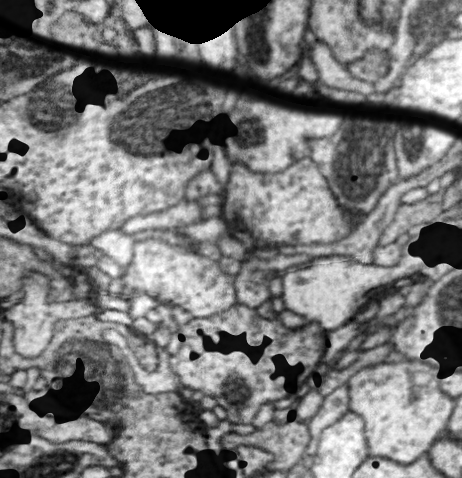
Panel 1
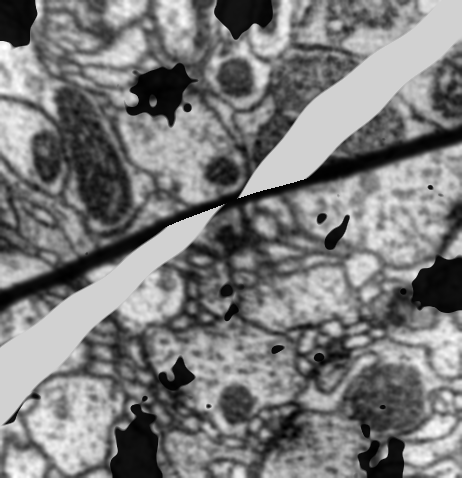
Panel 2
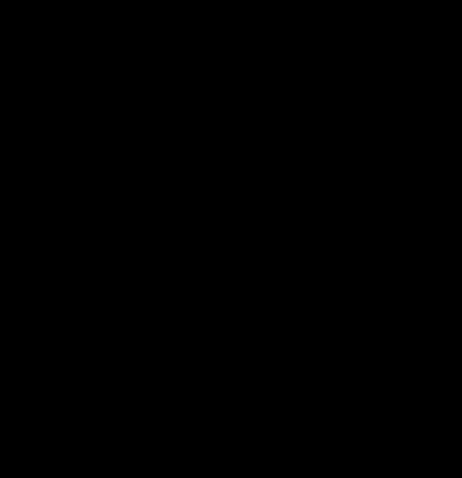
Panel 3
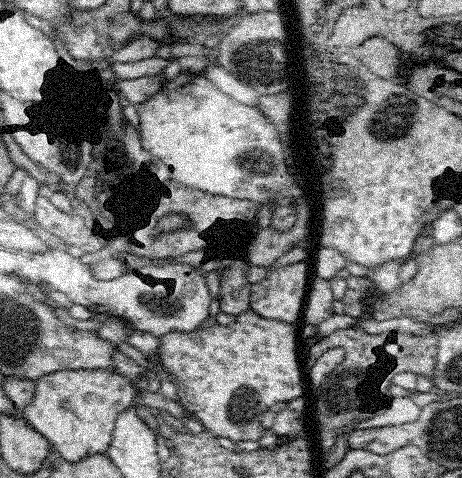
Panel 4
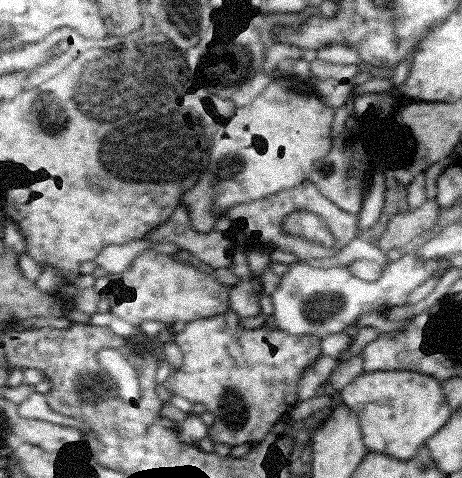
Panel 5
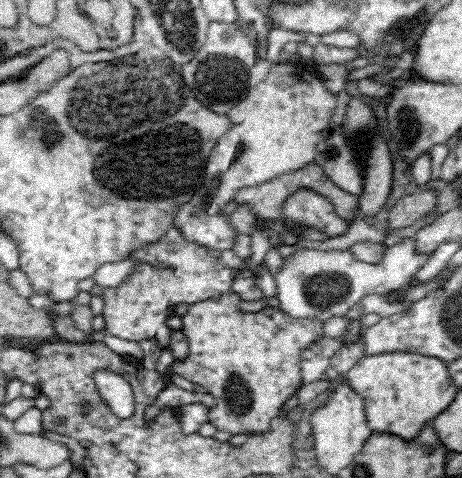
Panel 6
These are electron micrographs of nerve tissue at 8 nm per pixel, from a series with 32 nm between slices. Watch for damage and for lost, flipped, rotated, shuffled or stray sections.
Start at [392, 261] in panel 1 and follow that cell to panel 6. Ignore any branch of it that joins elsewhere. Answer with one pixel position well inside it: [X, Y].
[371, 253]

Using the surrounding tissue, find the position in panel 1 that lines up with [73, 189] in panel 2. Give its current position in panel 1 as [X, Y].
[388, 165]

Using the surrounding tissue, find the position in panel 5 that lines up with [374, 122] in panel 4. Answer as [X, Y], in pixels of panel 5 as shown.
[67, 120]

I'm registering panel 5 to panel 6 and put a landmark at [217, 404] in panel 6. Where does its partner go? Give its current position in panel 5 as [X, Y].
[213, 421]

